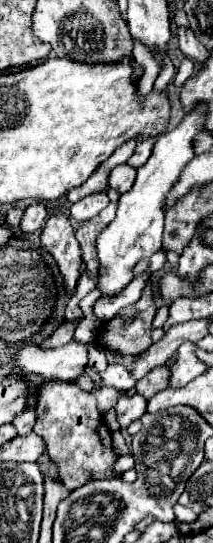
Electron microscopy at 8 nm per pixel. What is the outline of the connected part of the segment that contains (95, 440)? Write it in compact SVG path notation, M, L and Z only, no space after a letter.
M53 381L41 387L35 433L43 437L51 461L57 463L59 481L69 491L75 491L77 487L95 479L117 477L113 471L117 453L113 449L111 431L109 427L105 427L105 421L99 415L97 399L93 395L83 393L77 383Z

